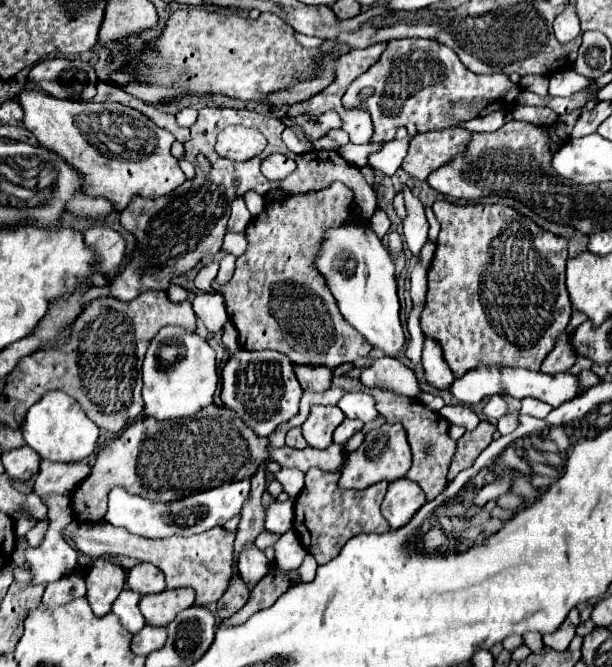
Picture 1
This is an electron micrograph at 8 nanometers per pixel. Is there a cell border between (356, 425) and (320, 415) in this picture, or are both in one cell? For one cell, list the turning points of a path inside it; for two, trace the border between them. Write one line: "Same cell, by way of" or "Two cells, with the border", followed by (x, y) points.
Two cells, with the border (333, 443), (334, 431), (346, 417)

